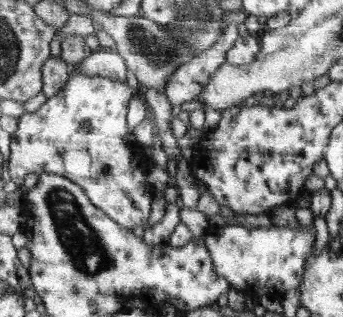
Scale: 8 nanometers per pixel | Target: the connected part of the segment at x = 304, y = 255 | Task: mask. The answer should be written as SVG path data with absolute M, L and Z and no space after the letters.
M231 224L212 228L206 234L205 243L211 251L216 272L229 280L235 289L258 296L272 296L297 290L301 285L307 259L313 252L315 229L313 233L301 226L295 230L275 224L269 228L249 229Z

